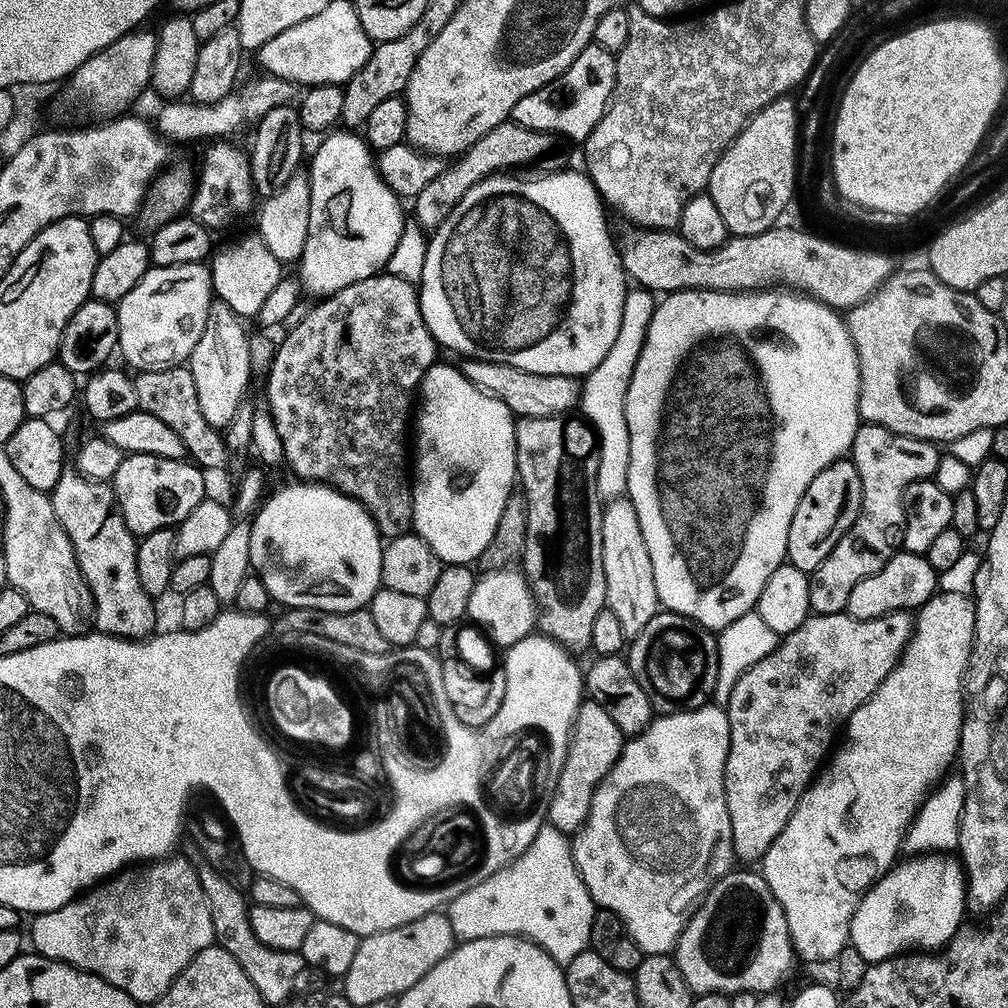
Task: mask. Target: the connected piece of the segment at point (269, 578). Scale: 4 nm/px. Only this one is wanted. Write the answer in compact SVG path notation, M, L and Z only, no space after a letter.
M292 482L285 488L280 488L272 497L261 503L254 519L250 524L250 542L248 543L248 562L251 571L260 577L260 581L266 586L266 590L272 598L284 604L285 608L313 608L324 612L358 612L367 609L368 603L372 601L372 596L382 586L380 583L380 571L382 570L382 537L376 528L376 523L372 520L372 515L363 508L356 500L344 495L326 484L319 482Z

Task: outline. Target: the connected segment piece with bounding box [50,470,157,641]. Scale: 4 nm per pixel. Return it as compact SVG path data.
M66 470L52 487L50 495L54 514L74 546L76 561L92 595L92 620L95 631L102 632L106 636L121 636L124 640L135 641L153 635L157 631L156 608L152 605L155 604L153 597L148 596L146 590L142 590L142 582L138 582L138 562L136 561L138 540L132 535L122 518L111 483L88 480L75 470Z

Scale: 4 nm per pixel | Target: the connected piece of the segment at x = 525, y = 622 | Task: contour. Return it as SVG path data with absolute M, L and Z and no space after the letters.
M511 567L485 572L479 577L470 594L467 619L486 633L487 639L497 649L507 650L522 638L526 638L537 627L536 600L524 578L523 571L512 572Z

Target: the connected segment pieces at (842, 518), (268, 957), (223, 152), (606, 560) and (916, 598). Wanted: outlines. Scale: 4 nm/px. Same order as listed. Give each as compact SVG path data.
M851 458L836 460L814 474L814 482L806 486L806 494L802 494L798 510L794 510L794 518L790 522L787 563L803 572L813 573L834 550L839 539L850 530L851 524L860 513L861 498L862 482Z
M206 862L197 863L196 873L202 884L203 893L206 894L207 905L210 906L211 925L214 926L213 939L228 953L238 959L242 970L250 978L259 996L263 998L265 1005L283 1005L287 1003L300 974L307 969L307 964L298 950L282 951L270 948L262 943L249 922L249 903L245 893L231 884L229 879L222 877Z
M212 142L204 152L204 165L196 176L196 191L190 205L190 215L209 230L228 228L239 216L244 216L252 208L254 189L252 186L252 162L244 152L232 142Z
M612 498L603 505L603 510L602 570L606 570L606 607L618 617L625 637L631 638L662 608L654 586L654 566L650 566L650 554L646 550L642 526L638 526L638 514L632 501Z
M897 550L880 570L862 578L852 590L846 609L849 616L873 620L891 612L919 610L937 591L938 573L930 566L927 555Z

